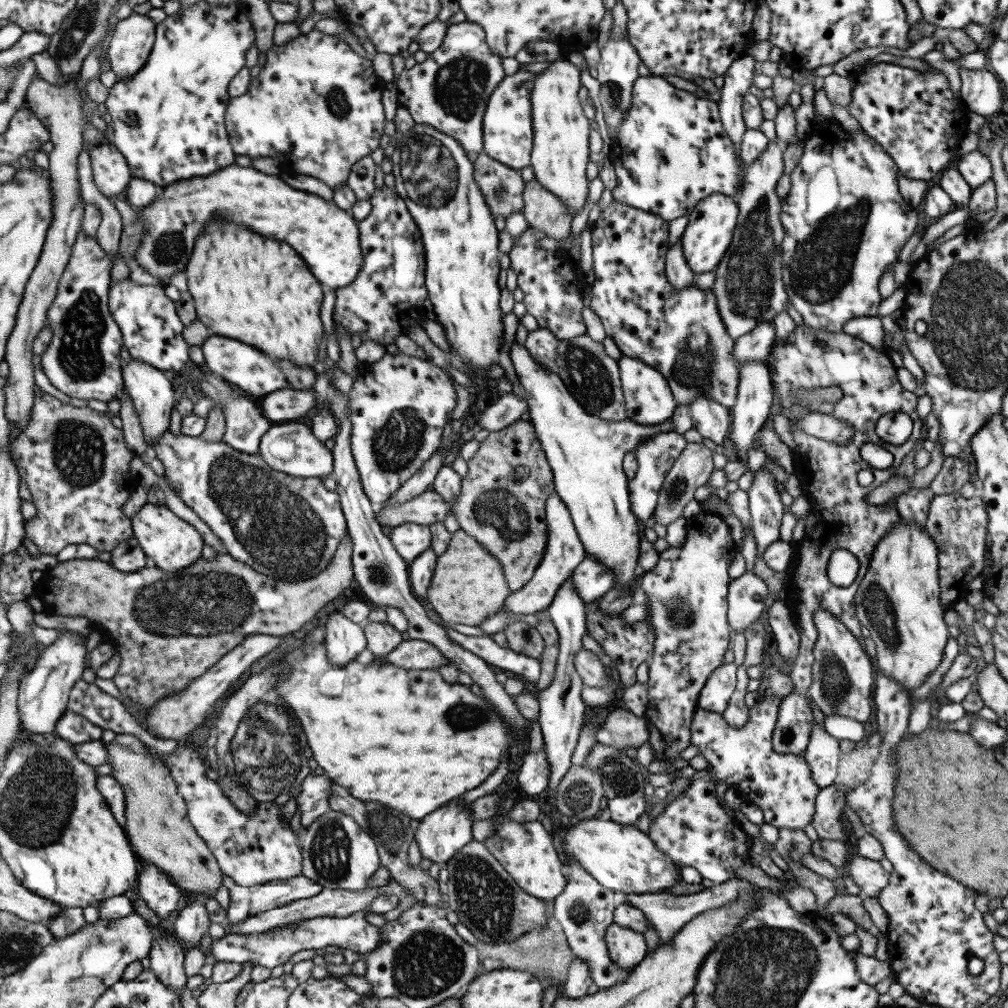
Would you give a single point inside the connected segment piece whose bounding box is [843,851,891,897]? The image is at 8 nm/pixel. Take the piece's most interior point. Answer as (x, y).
(869, 875)

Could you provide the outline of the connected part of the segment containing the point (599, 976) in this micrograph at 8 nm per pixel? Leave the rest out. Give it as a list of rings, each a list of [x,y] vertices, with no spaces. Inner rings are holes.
[[[566,856],[562,857],[565,864],[570,866],[570,876],[562,894],[552,901],[553,917],[561,924],[572,953],[589,964],[593,982],[600,989],[620,984],[628,976],[629,970],[620,968],[610,959],[605,941],[605,932],[613,923],[613,912],[618,905],[619,897],[613,890],[598,883],[580,864],[572,859],[566,859]]]

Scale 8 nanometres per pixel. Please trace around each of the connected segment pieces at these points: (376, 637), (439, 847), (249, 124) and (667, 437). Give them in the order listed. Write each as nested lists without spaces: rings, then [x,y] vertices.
[[[387,621],[370,622],[363,627],[367,648],[376,658],[385,657],[402,641],[401,632]]]
[[[448,802],[440,810],[422,818],[415,830],[420,854],[433,863],[446,864],[463,846],[474,841],[472,836],[472,811],[458,804]]]
[[[314,27],[309,33],[298,35],[286,44],[273,45],[271,49],[268,49],[265,59],[261,64],[261,70],[258,76],[251,78],[251,85],[248,86],[248,90],[242,94],[242,96],[231,97],[227,104],[225,125],[234,154],[250,156],[252,159],[262,156],[283,159],[284,163],[290,166],[290,168],[295,171],[296,175],[318,178],[318,180],[322,180],[324,184],[328,184],[332,190],[347,182],[354,164],[361,158],[370,156],[370,154],[379,147],[380,138],[382,138],[384,133],[385,118],[384,109],[382,108],[381,93],[384,87],[384,80],[375,73],[371,59],[364,58],[352,50],[343,36],[328,35]]]
[[[670,431],[658,433],[653,437],[642,441],[634,450],[637,458],[637,474],[634,479],[629,480],[630,500],[633,513],[644,524],[655,512],[657,507],[658,493],[662,488],[662,483],[666,479],[666,474],[671,470],[675,458],[684,450],[686,439],[678,432]]]

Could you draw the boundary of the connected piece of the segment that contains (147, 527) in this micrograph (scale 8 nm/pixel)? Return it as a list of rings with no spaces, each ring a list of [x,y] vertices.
[[[153,498],[130,518],[133,524],[133,536],[142,547],[151,565],[166,572],[176,572],[192,566],[202,554],[204,539],[196,527],[179,518],[165,505],[158,504]]]

